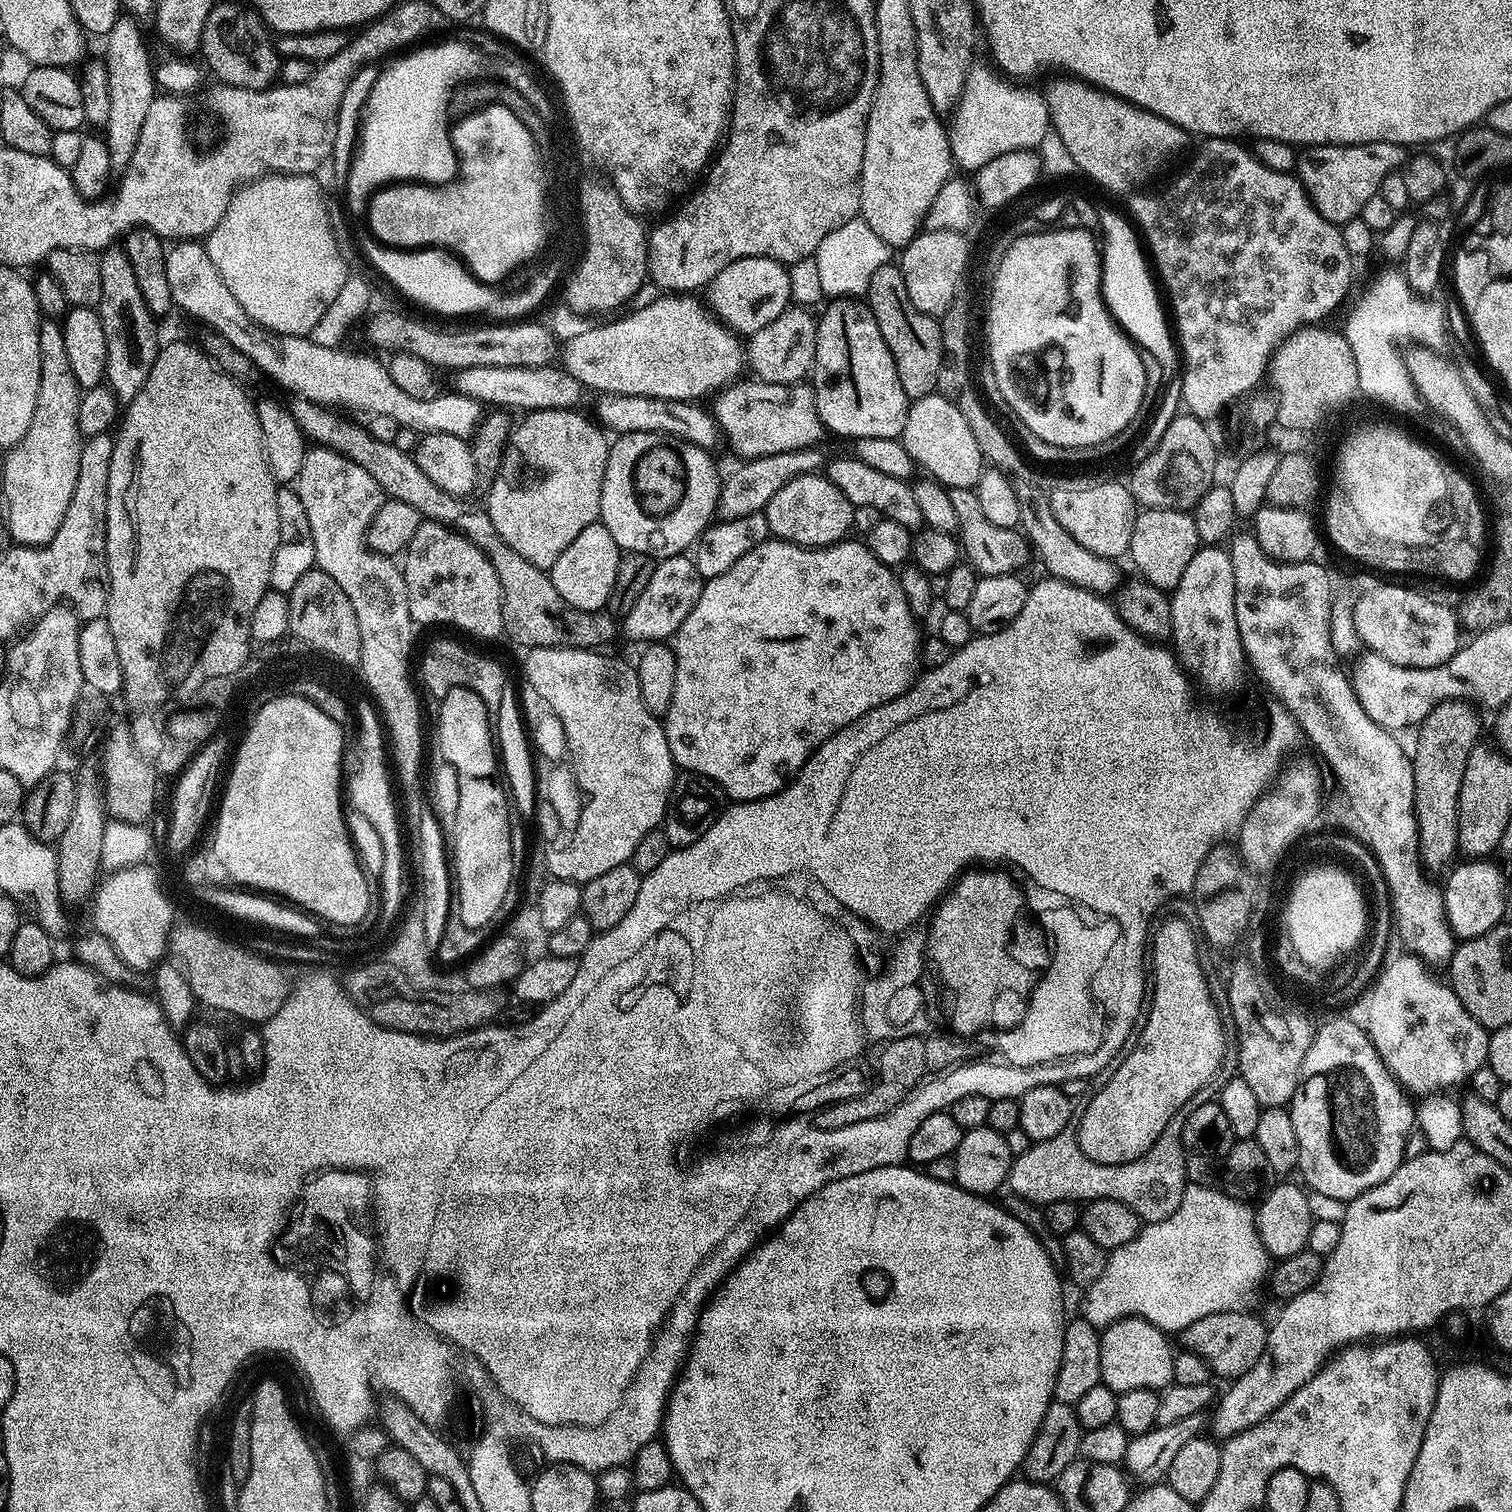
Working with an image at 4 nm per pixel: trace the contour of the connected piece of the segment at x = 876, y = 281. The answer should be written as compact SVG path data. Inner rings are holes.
M899 263L878 266L878 271L870 278L866 306L872 312L874 322L878 322L878 330L882 330L882 338L898 370L898 382L902 382L902 390L906 390L909 401L933 395L937 391L938 372L943 362L941 325L937 317L922 314L922 310L910 302L906 278L902 278Z

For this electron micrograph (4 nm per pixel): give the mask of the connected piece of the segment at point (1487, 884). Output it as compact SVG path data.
M1472 858L1467 861L1469 864L1457 863L1447 873L1448 881L1442 884L1444 913L1457 941L1478 938L1478 934L1486 934L1486 930L1505 919L1504 876L1490 861L1488 858Z

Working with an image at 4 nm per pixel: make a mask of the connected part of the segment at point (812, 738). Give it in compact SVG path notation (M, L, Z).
M770 538L754 546L750 554L742 554L742 558L738 558L738 562L734 562L726 574L703 581L694 610L686 614L686 622L678 626L670 644L676 656L674 698L670 698L670 710L662 717L662 723L666 742L670 746L671 761L677 769L710 778L722 789L725 797L736 802L773 796L784 789L812 752L826 742L826 738L838 734L842 726L850 726L854 718L862 718L866 710L882 706L882 702L890 702L890 698L898 698L898 694L905 692L917 679L916 668L922 643L922 632L916 629L917 617L912 615L906 594L902 594L899 575L878 562L867 543L860 541L859 544L858 541L856 538L845 538L826 548L804 548L800 544Z

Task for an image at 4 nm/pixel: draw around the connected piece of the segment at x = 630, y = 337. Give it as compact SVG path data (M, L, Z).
M661 294L658 298L658 302L650 302L650 306L645 306L643 310L634 310L633 312L625 311L623 314L624 316L617 315L615 318L617 320L612 320L609 322L609 324L599 324L597 323L593 328L588 330L586 334L578 334L578 338L574 338L573 340L567 341L563 345L562 348L562 360L564 356L564 361L562 361L563 367L574 377L578 378L578 382L582 382L584 384L585 389L591 390L592 388L594 391L596 391L596 394L607 394L610 396L645 396L646 398L658 398L659 400L686 400L689 402L700 402L703 401L703 396L708 396L711 394L711 392L714 392L713 394L719 393L721 390L724 390L729 387L733 382L739 381L741 379L740 371L743 370L743 368L746 368L746 348L745 345L742 343L741 337L737 335L737 333L733 332L731 328L728 327L727 324L724 323L723 320L720 319L719 316L716 315L716 313L712 310L711 307L703 299L699 300L699 295L696 294Z

